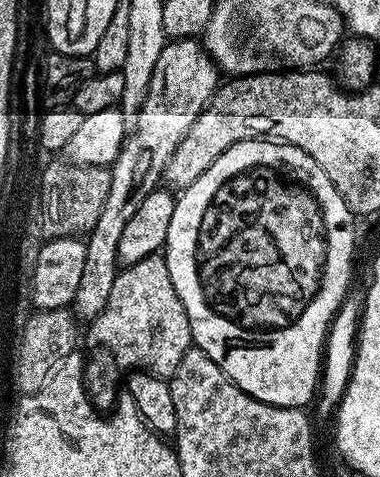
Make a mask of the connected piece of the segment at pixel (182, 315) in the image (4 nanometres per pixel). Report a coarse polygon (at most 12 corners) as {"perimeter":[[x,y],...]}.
{"perimeter":[[161,255],[118,272],[91,322],[125,371],[172,378],[193,345]]}

